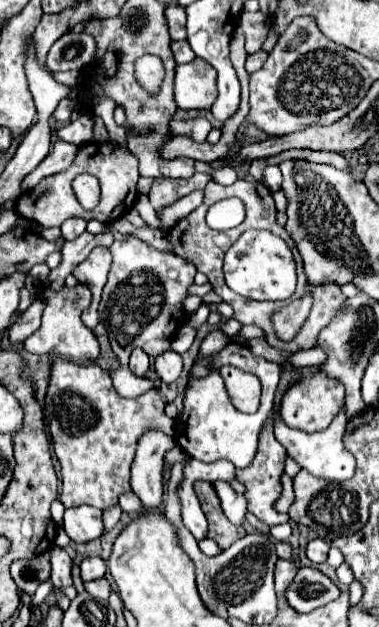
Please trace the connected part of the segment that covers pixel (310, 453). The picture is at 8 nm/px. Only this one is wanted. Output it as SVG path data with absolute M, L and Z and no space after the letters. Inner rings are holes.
M347 407L333 419L333 423L325 431L317 431L317 433L305 433L305 431L291 429L279 419L279 415L275 417L275 437L287 449L287 453L299 463L299 467L307 469L315 477L331 479L331 481L345 481L353 477L355 473L355 457L343 445L345 427L347 427Z

